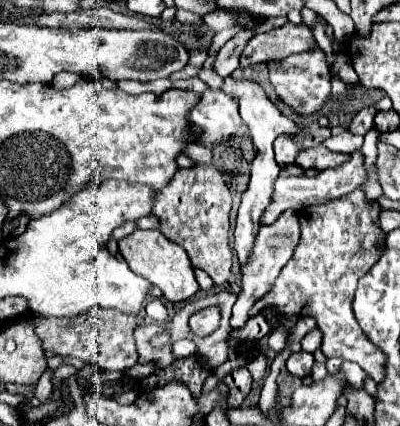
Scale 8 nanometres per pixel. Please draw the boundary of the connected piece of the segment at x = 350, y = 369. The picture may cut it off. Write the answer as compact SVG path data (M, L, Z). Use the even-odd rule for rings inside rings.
M343 362L343 364L341 364L341 372L345 374L347 382L349 382L351 386L355 386L355 388L361 388L363 378L367 376L367 374L365 374L365 370L363 370L361 366L353 364L353 362Z

